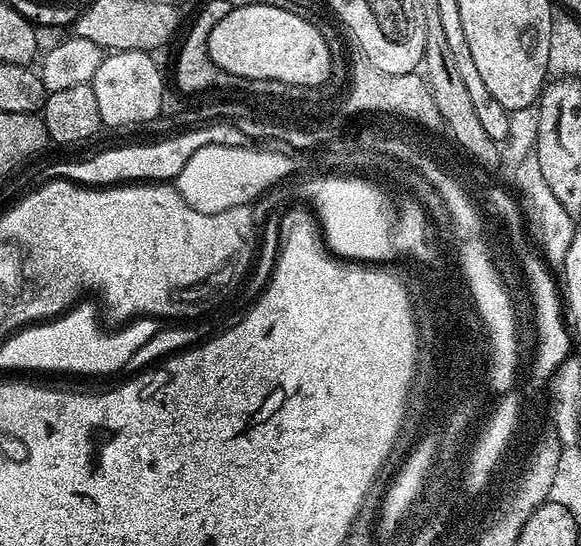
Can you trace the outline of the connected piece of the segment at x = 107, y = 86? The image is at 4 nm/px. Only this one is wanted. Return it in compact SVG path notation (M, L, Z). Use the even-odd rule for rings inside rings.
M125 50L104 55L101 66L97 66L97 74L93 74L90 85L97 98L97 110L101 110L101 118L106 127L131 128L134 124L147 124L150 120L160 119L161 96L165 89L163 72L159 69L156 57L150 52Z

